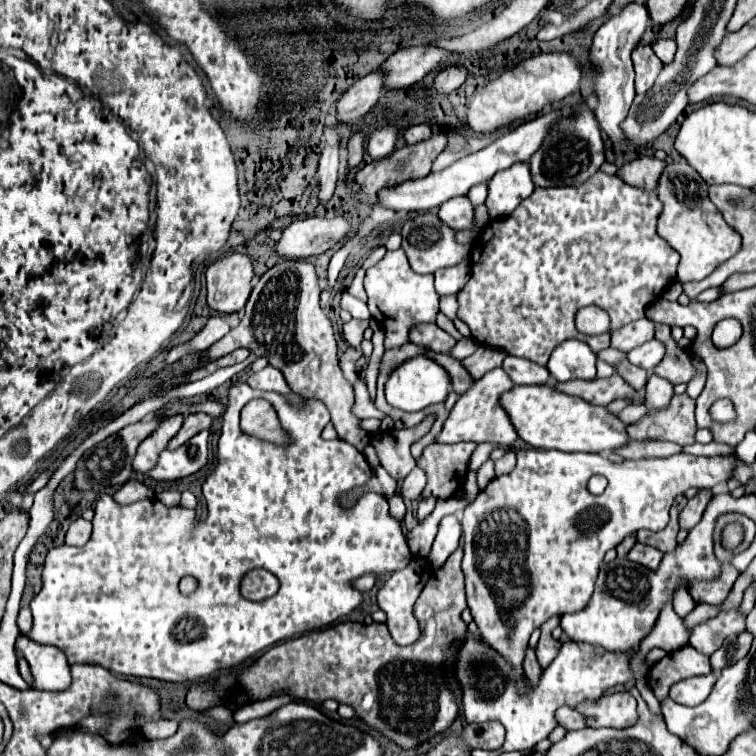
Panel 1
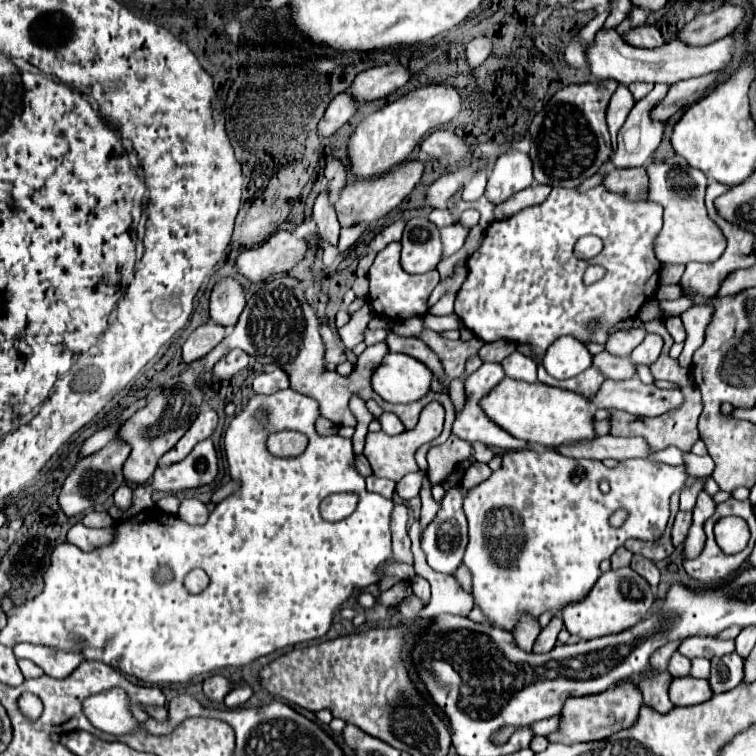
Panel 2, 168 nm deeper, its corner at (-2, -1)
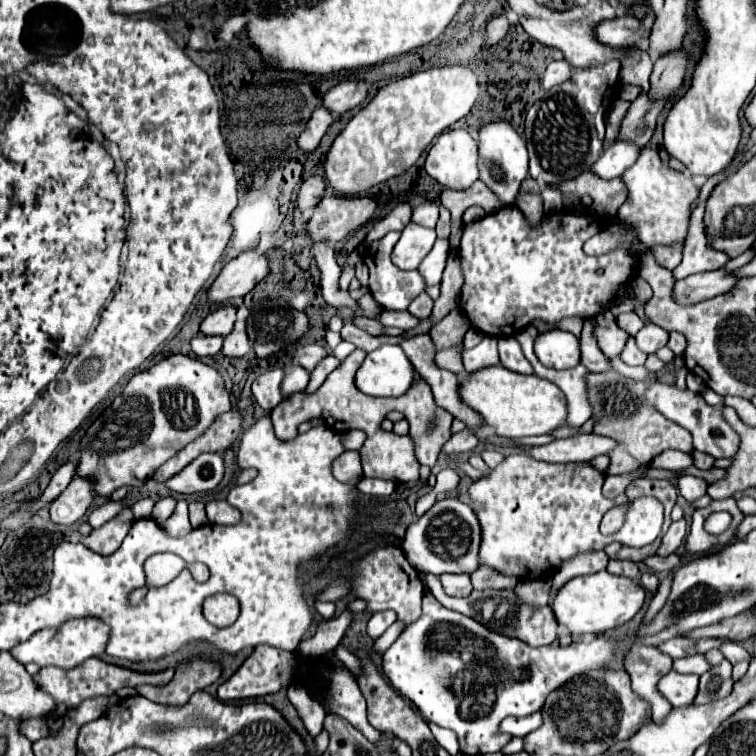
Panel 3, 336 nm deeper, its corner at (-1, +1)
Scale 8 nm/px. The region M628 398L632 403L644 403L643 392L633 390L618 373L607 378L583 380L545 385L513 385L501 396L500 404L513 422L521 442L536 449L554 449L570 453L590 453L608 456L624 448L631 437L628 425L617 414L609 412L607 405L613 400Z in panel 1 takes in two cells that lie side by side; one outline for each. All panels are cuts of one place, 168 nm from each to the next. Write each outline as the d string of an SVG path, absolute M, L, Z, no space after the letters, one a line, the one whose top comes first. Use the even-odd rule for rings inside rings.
M618 373L607 378L583 380L580 378L566 382L553 382L553 387L559 392L582 398L590 404L607 407L613 400L628 398L632 403L644 403L643 392L633 390Z
M513 385L501 396L500 404L513 422L521 442L536 449L554 449L570 453L590 453L608 456L624 448L631 437L628 425L607 407L590 404L545 385Z

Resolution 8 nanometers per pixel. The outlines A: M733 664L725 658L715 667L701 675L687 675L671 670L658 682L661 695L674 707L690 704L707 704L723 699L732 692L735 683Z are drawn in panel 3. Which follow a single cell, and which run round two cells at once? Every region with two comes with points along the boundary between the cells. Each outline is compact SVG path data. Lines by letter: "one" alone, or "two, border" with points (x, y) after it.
A: two, border (699, 677), (697, 694), (693, 699), (694, 703)

